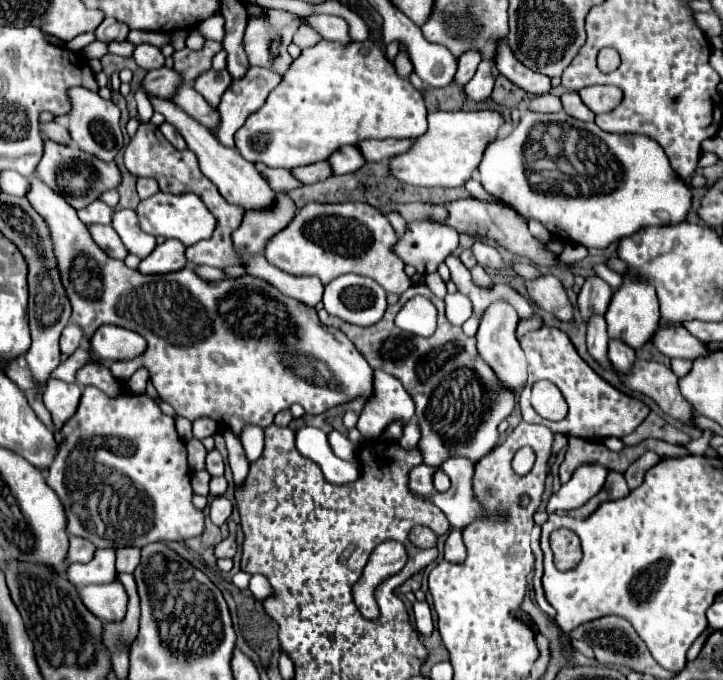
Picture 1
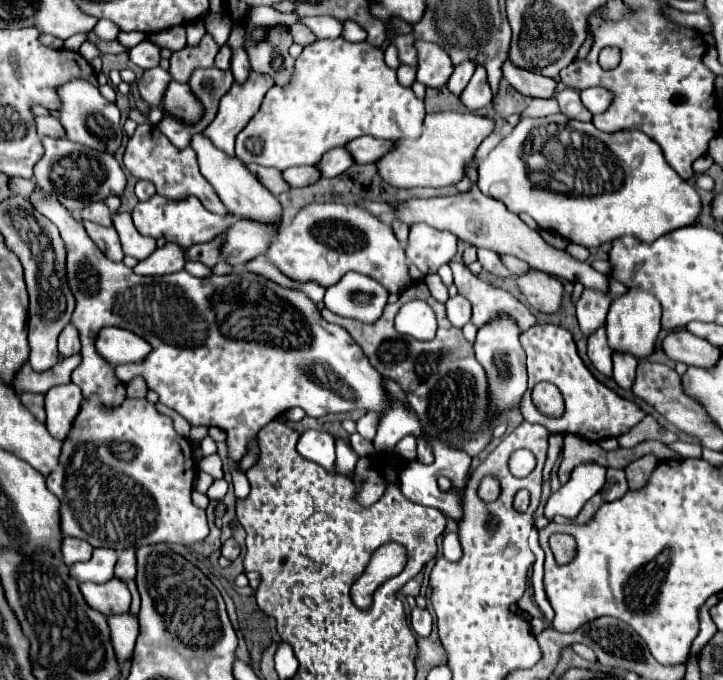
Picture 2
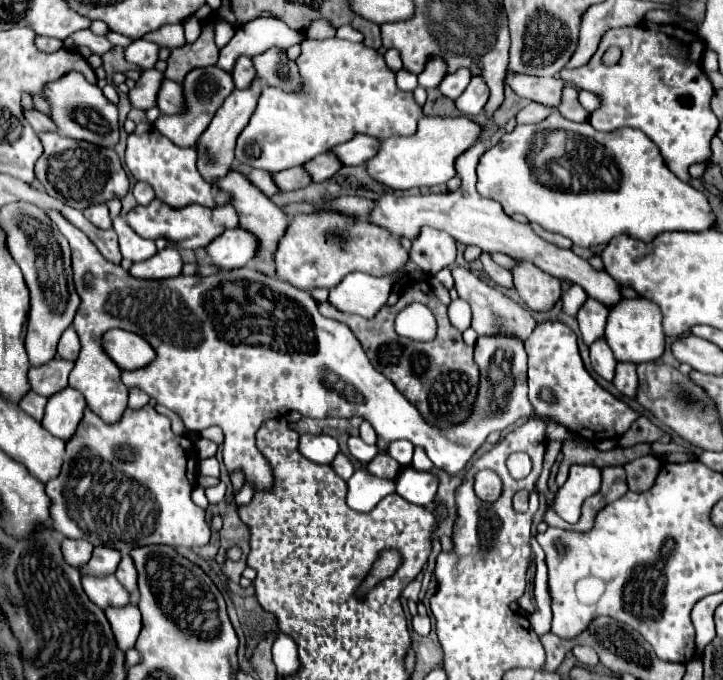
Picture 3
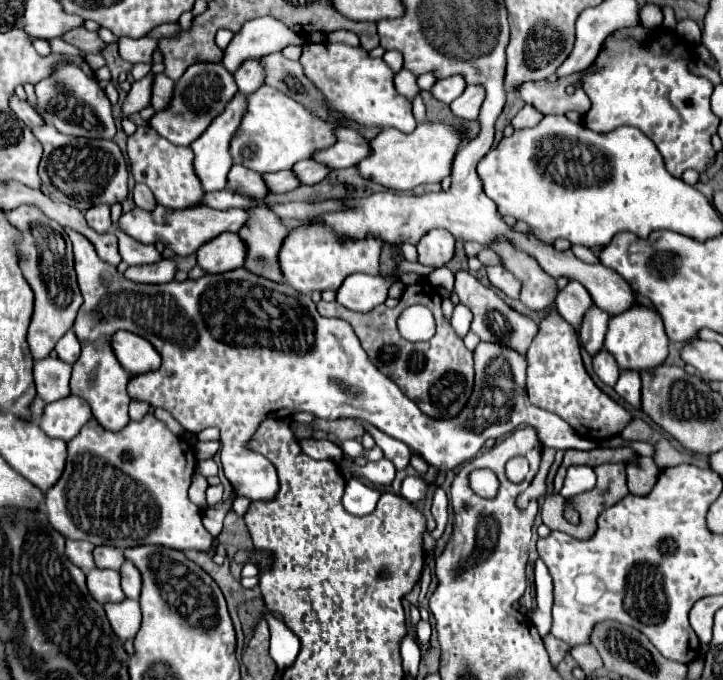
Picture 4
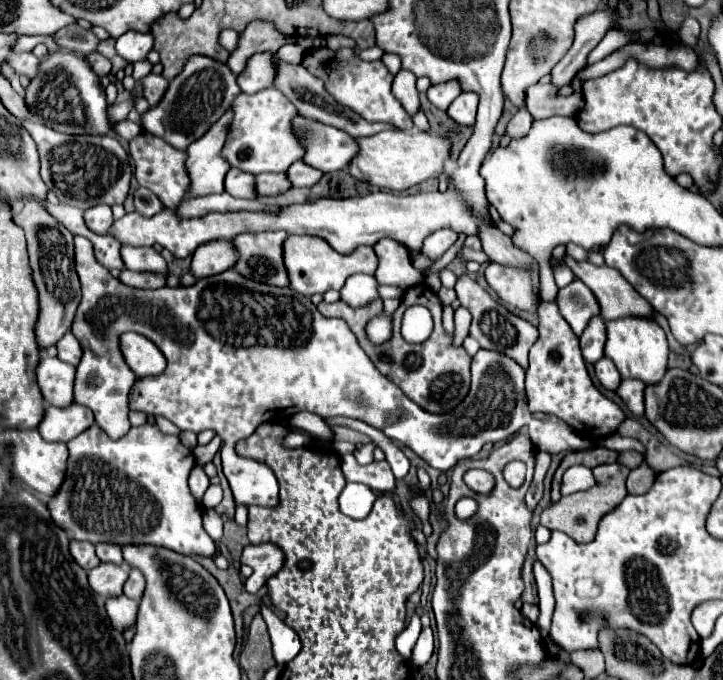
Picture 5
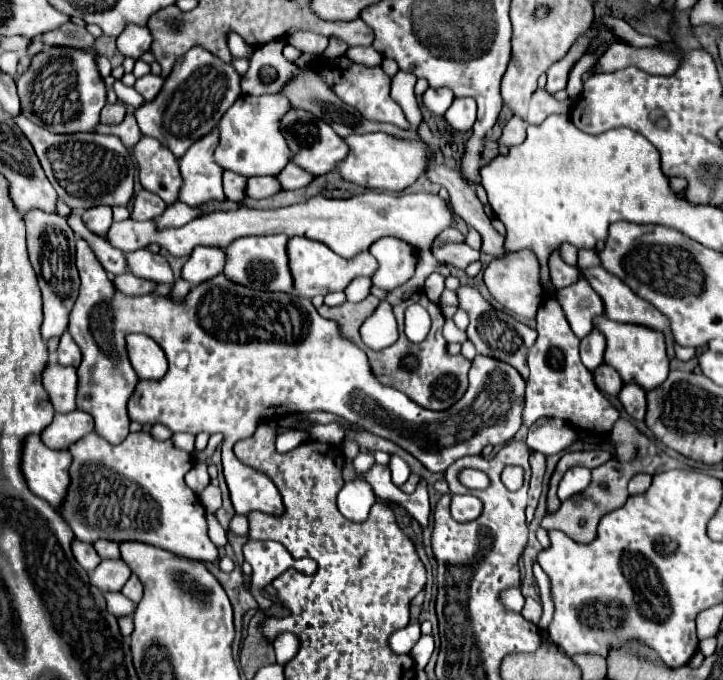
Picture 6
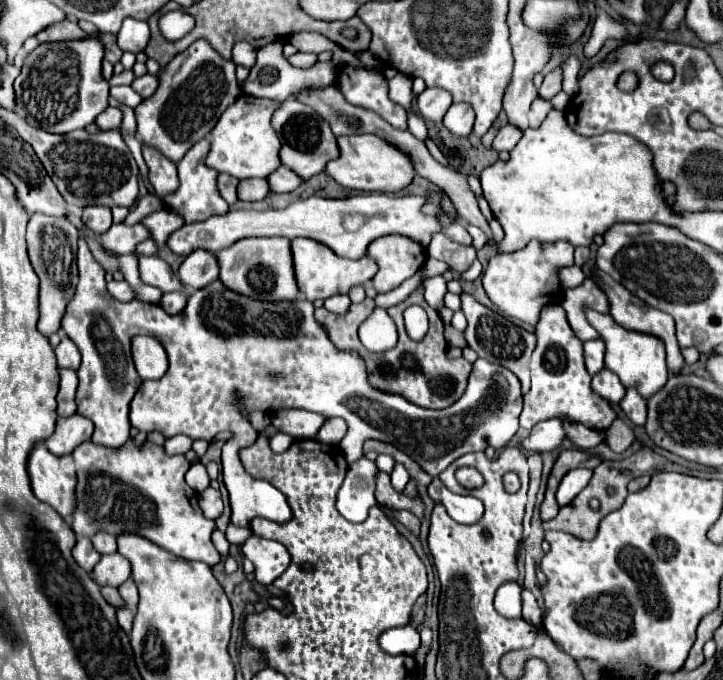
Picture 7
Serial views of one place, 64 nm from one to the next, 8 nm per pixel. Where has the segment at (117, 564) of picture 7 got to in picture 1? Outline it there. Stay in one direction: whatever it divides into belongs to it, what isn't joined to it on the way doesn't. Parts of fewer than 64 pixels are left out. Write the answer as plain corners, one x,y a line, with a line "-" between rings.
118,580
102,586
84,586
80,588
80,598
92,614
104,618
104,622
120,622
126,616
128,594

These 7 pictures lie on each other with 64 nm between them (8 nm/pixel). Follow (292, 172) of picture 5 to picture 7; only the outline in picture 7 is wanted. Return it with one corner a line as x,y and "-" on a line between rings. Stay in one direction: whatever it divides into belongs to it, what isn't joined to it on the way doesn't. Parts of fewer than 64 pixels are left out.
280,166
278,170
274,170
266,180
270,184
272,194
292,192
296,190
296,186
300,186
300,178
296,178
296,174
292,174
292,170
288,170
286,166

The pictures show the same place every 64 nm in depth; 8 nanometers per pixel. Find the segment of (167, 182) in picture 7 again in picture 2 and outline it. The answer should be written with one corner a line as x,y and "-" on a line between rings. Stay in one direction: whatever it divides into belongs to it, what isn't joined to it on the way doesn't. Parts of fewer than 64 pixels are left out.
150,122
140,124
136,132
130,136
126,152
124,152
124,166
126,170
138,178
138,180
148,180
156,186
156,192
164,198
188,198
196,196
204,208
208,208
214,214
228,214
224,204
216,198
216,192
212,186
208,186
208,180
200,174
198,162
196,162
196,152
192,148
178,150
156,126

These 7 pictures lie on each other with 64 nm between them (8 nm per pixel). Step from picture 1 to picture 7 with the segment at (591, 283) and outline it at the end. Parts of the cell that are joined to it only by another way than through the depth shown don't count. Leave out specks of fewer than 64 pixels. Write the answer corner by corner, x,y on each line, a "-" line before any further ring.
596,340
596,342
584,342
584,360
586,360
586,370
590,376
598,374
604,368
604,342

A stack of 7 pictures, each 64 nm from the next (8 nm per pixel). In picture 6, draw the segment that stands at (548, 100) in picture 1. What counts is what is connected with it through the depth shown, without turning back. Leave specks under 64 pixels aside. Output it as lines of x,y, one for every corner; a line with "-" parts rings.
514,116
514,118
504,126
498,144
508,146
508,148
518,146
518,144
526,138
526,128
528,128
528,122
524,122
524,120
520,120
520,118

